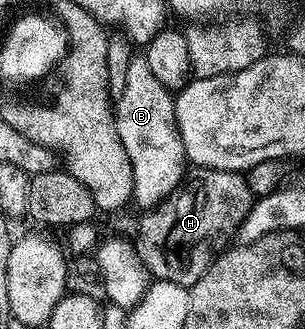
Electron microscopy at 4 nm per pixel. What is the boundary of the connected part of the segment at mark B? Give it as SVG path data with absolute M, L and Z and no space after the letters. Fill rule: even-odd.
M146 55L133 57L121 74L121 80L125 90L113 104L117 134L133 166L134 203L139 203L140 209L151 210L162 204L183 183L189 161L179 125L175 122L173 93L157 82L153 70L149 70Z

